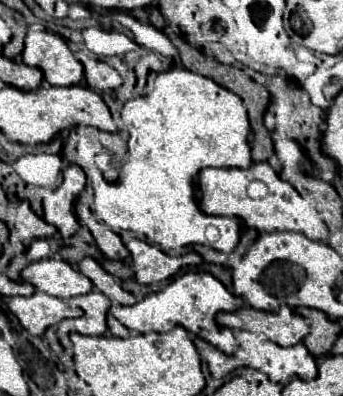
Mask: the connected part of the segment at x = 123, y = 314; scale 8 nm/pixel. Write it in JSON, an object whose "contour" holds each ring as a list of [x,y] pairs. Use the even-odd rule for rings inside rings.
{"contour":[[[186,272],[182,276],[178,276],[176,280],[168,282],[160,292],[152,292],[148,296],[144,296],[140,302],[132,304],[132,306],[122,306],[114,310],[114,316],[130,330],[136,332],[166,332],[172,326],[180,324],[184,330],[200,336],[202,340],[210,342],[214,348],[218,348],[224,354],[232,354],[236,340],[232,336],[232,330],[226,326],[218,326],[214,322],[218,312],[232,312],[240,306],[240,300],[234,298],[224,286],[222,282],[218,282],[214,276],[210,274],[194,274],[194,272]]]}

